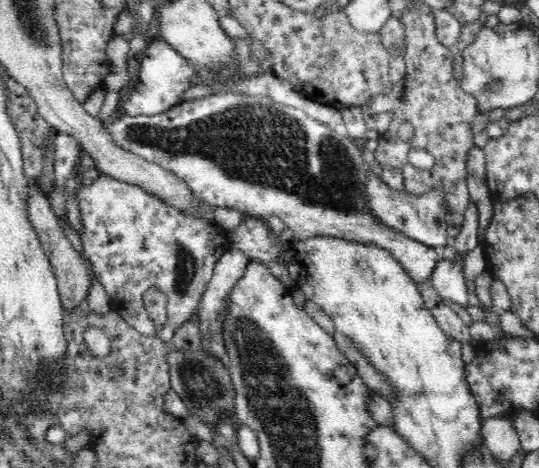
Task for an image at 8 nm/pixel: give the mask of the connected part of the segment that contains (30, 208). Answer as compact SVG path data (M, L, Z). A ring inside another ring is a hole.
M28 184L27 187L29 190L29 201L25 206L27 208L27 217L33 224L46 256L48 256L51 262L51 267L57 279L63 308L72 314L75 312L76 306L87 300L92 281L91 268L85 262L84 257L73 247L71 240L66 236L64 230L62 230L58 217L56 217L50 206L48 196L44 195L40 188L36 188L36 185Z

